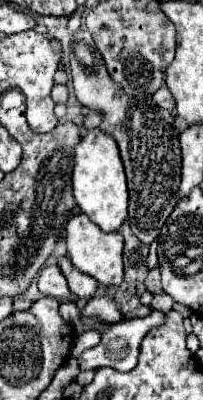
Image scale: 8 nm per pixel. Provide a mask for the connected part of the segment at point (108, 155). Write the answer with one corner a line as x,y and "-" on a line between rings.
101,128
89,130
75,148
73,196
79,210
85,216
89,216
103,232
115,232
127,220
129,194
127,194
123,162
115,140
111,140
111,136
101,132

